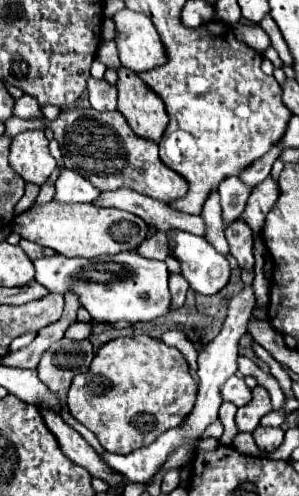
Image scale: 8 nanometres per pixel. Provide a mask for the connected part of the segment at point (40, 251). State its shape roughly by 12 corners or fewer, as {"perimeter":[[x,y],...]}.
{"perimeter":[[20,240],[20,248],[28,258],[56,254],[52,248],[44,248],[30,240]]}

